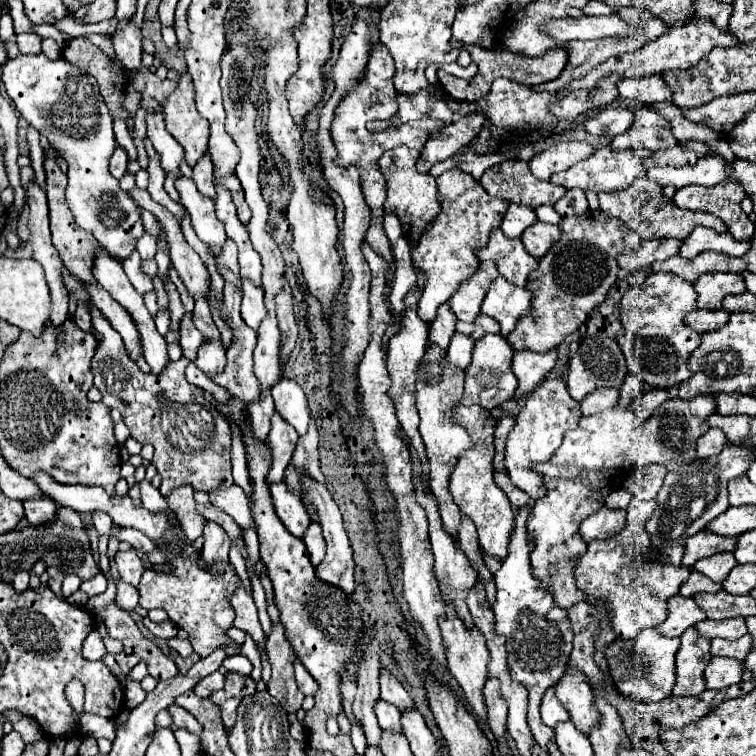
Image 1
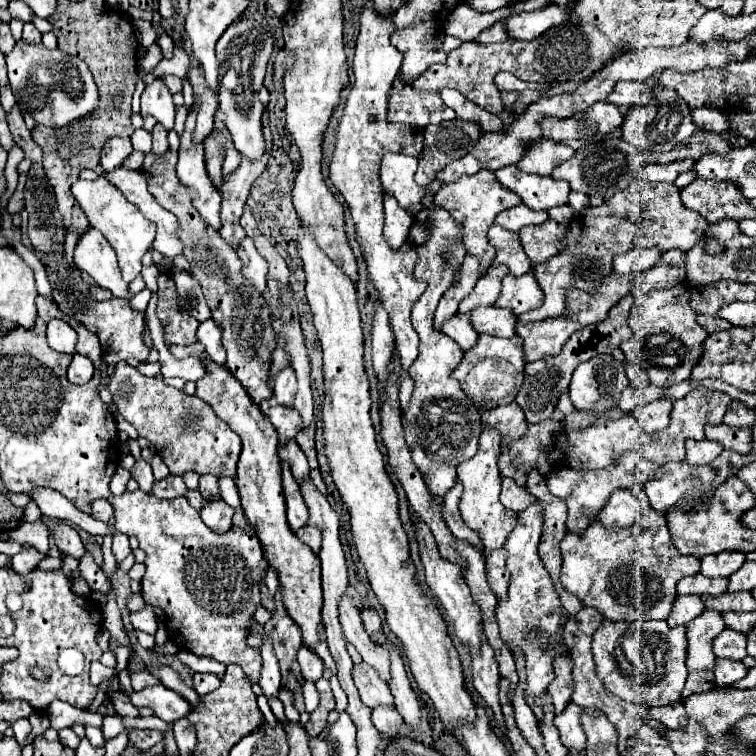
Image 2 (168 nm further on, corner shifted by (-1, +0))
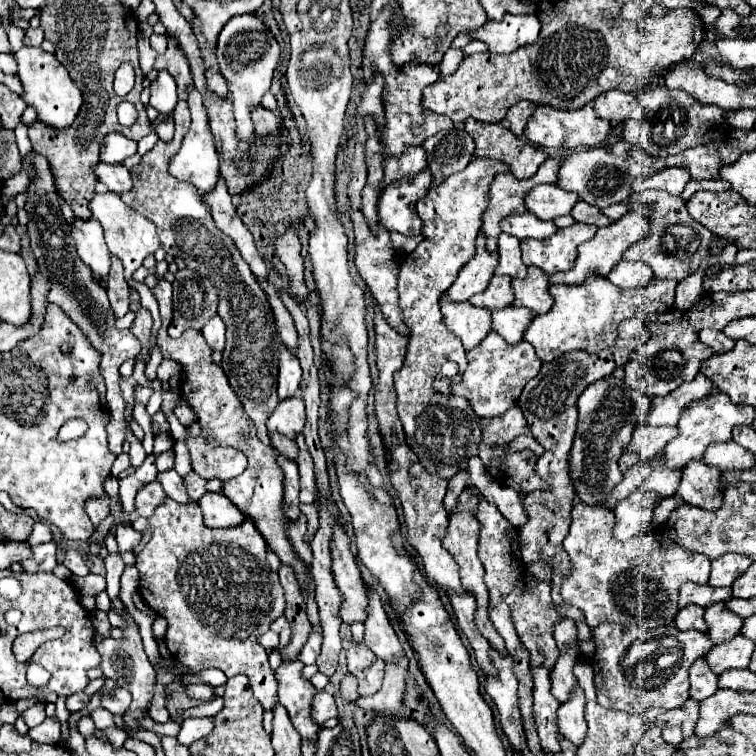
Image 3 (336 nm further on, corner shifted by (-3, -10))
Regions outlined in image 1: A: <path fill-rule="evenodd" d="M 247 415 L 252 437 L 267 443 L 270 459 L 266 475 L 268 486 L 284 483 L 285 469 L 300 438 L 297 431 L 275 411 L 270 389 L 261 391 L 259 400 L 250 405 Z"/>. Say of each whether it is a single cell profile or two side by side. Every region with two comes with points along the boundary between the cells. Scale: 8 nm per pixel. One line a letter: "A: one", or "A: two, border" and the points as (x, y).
A: two, border (275, 411), (270, 418), (270, 430), (266, 435), (266, 439)

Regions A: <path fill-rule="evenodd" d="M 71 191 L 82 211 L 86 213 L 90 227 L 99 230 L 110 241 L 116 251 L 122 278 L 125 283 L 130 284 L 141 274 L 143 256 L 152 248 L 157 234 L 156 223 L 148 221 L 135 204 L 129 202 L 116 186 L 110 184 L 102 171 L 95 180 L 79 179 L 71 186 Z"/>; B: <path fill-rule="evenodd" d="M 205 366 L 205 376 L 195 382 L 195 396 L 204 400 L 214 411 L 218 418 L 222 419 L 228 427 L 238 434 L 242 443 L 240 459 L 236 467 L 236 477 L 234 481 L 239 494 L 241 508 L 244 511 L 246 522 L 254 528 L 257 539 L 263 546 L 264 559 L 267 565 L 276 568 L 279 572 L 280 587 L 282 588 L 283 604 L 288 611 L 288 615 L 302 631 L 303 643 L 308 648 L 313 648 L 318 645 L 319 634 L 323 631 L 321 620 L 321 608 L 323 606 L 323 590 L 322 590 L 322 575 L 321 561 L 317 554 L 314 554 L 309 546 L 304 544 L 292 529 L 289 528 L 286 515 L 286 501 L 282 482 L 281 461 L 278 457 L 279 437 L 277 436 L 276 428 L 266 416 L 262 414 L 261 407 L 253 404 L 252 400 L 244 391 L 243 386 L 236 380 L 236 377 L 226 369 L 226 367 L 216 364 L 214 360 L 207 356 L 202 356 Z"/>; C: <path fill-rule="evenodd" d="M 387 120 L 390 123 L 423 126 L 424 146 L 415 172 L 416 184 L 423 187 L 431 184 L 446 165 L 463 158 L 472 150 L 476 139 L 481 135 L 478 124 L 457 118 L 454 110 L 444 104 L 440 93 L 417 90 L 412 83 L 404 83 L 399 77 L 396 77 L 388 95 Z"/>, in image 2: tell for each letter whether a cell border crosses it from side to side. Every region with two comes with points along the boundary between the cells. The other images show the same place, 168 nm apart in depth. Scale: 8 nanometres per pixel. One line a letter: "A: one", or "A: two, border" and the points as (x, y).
A: one
B: one
C: two, border (456, 116), (454, 119), (423, 126)

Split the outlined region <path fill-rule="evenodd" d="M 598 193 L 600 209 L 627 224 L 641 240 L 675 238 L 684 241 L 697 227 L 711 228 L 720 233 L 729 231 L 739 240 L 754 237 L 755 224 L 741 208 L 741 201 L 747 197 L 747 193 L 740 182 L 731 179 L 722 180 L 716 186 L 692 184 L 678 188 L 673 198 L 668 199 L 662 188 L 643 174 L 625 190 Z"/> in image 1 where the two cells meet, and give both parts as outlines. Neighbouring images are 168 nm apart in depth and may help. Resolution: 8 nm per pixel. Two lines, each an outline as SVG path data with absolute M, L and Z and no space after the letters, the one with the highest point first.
M645 174L639 176L625 190L598 193L600 209L627 224L632 231L639 235L641 240L675 238L684 241L697 227L711 228L720 233L727 231L726 224L718 216L708 212L678 208L673 203L673 199L666 198L662 188L652 183Z
M729 179L716 186L692 184L678 188L672 199L678 208L718 216L726 224L730 235L744 240L754 237L755 229L755 224L741 208L741 201L746 197L741 183Z

